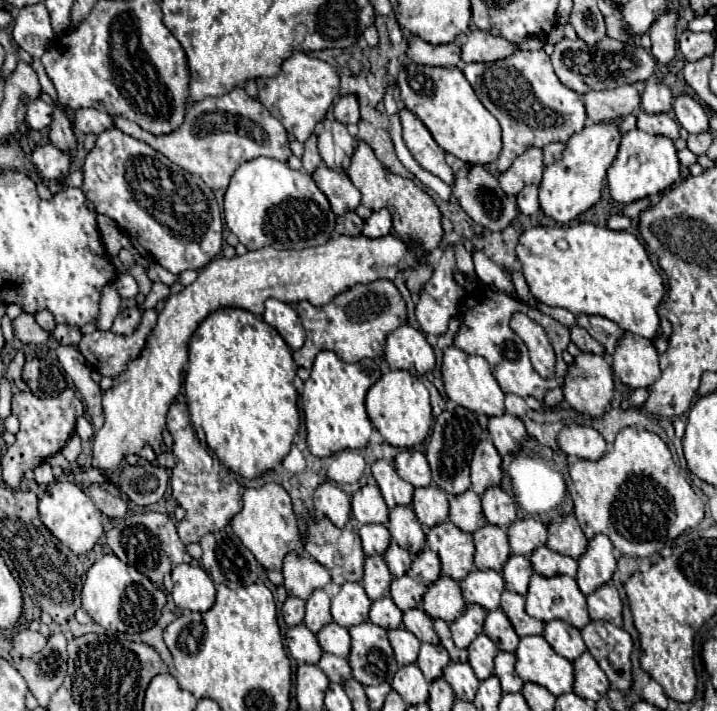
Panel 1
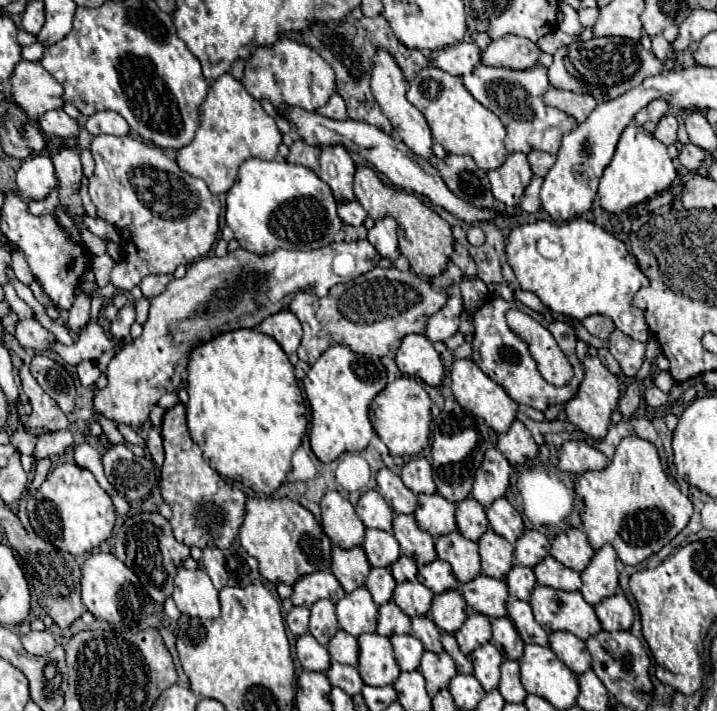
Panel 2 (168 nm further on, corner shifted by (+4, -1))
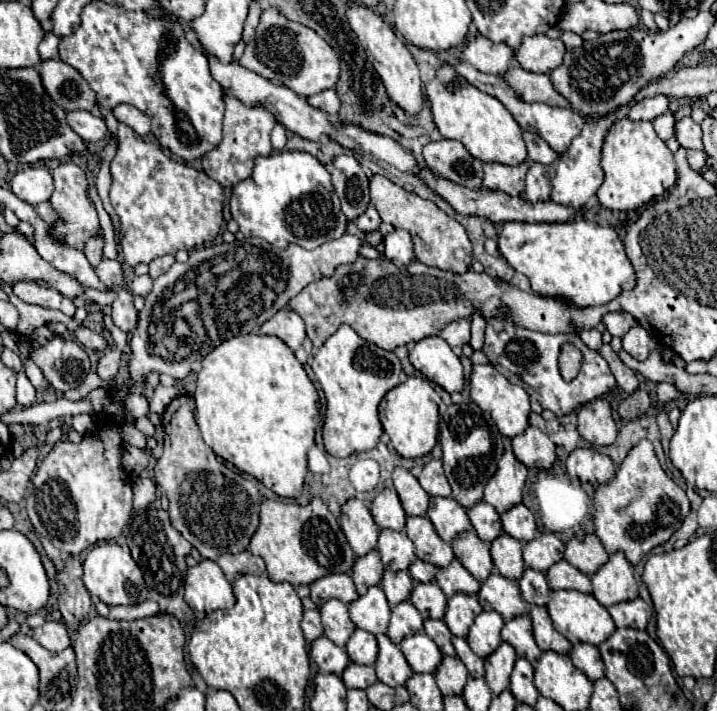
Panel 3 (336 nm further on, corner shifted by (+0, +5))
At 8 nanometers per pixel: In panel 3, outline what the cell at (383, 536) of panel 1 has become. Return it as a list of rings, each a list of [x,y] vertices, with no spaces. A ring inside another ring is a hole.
[[[381,530],[377,550],[381,554],[385,570],[409,570],[409,566],[417,560],[415,556],[415,546],[407,538],[405,532],[395,532],[395,530]]]

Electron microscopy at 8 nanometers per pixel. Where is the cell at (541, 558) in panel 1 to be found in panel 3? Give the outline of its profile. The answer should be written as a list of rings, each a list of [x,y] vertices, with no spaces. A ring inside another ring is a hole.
[[[561,560],[553,564],[547,572],[547,582],[551,590],[579,590],[583,594],[591,594],[591,578],[579,572],[575,566],[569,562]]]

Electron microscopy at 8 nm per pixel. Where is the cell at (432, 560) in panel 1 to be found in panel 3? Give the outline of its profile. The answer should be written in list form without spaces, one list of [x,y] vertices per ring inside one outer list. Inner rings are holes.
[[[457,558],[451,562],[451,566],[441,568],[441,570],[437,572],[435,582],[441,586],[441,590],[445,592],[445,596],[453,596],[453,594],[457,594],[457,592],[477,594],[479,588],[481,588],[481,582],[475,580],[475,578],[461,566],[461,562],[459,562]]]

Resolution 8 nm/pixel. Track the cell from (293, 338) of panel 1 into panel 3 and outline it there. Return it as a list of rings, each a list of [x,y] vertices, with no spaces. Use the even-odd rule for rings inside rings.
[[[283,308],[271,320],[267,320],[261,326],[259,334],[277,336],[295,352],[303,344],[303,340],[305,340],[305,322],[293,310]]]

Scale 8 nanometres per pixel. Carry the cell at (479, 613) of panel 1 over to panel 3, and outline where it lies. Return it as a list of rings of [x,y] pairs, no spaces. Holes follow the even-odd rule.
[[[481,612],[467,636],[467,642],[471,650],[485,658],[497,650],[501,644],[501,628],[503,628],[503,618],[497,612]]]

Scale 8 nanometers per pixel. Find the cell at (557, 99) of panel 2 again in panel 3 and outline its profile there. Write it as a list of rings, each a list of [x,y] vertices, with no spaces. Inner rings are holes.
[[[515,66],[503,74],[503,80],[509,84],[509,88],[525,102],[545,102],[549,106],[567,108],[567,100],[551,86],[551,80],[547,74],[535,74],[527,72],[521,66]]]

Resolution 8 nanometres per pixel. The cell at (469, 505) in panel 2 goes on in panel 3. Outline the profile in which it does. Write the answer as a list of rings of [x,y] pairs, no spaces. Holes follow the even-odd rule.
[[[479,502],[477,506],[469,508],[467,514],[471,518],[471,524],[473,524],[475,532],[479,534],[479,538],[483,538],[483,542],[493,542],[495,538],[499,538],[503,534],[501,516],[491,504]]]

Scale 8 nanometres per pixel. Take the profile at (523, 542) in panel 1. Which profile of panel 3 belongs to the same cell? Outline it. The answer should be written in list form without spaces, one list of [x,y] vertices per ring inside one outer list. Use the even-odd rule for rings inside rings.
[[[539,534],[535,540],[523,546],[523,560],[529,568],[547,572],[549,566],[563,560],[563,542],[555,534]]]

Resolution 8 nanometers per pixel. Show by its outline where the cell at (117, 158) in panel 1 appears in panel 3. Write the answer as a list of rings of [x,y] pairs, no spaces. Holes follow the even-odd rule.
[[[119,122],[117,130],[119,148],[111,162],[111,204],[115,214],[119,216],[121,224],[121,248],[125,262],[129,266],[137,266],[139,262],[151,262],[165,254],[175,254],[177,250],[191,250],[195,246],[201,246],[205,242],[215,240],[215,236],[221,230],[223,224],[223,188],[217,180],[209,178],[205,172],[199,172],[193,166],[187,166],[183,162],[171,162],[169,156],[163,154],[163,150],[155,144],[147,144],[143,140],[137,140],[133,130]]]

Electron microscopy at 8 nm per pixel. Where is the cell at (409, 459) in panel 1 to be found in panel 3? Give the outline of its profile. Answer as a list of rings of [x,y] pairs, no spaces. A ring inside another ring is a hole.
[[[431,460],[421,476],[419,476],[421,486],[431,494],[431,496],[451,496],[451,486],[443,474],[443,464],[441,460]]]

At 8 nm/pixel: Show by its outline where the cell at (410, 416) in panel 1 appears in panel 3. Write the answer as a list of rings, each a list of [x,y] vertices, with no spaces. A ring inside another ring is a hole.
[[[423,376],[407,378],[407,382],[389,390],[379,406],[379,420],[383,430],[389,434],[393,448],[403,458],[421,458],[429,454],[437,444],[439,434],[439,396],[433,384]]]

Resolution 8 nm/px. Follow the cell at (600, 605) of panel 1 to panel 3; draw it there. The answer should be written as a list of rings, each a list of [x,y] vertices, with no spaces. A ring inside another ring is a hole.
[[[641,598],[621,602],[615,606],[607,608],[611,618],[615,620],[617,628],[635,628],[635,630],[645,630],[651,618],[651,608],[645,604]]]

